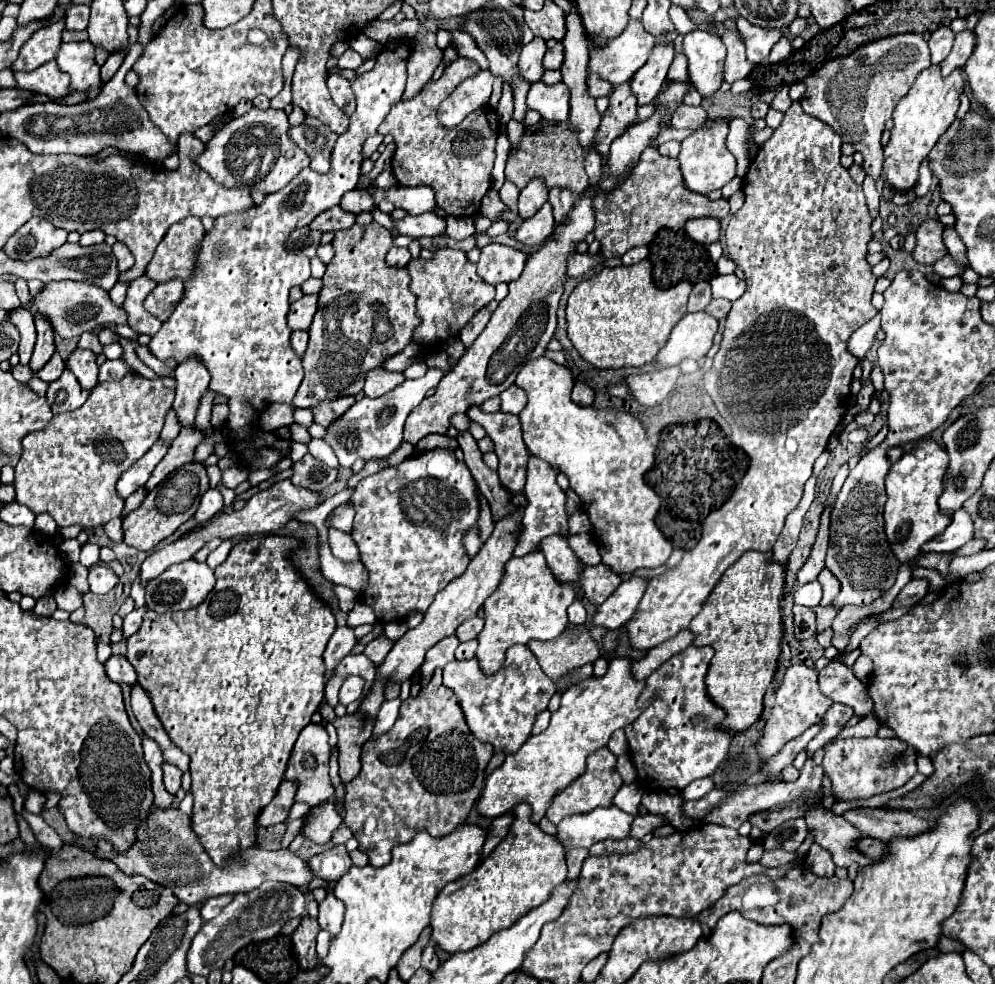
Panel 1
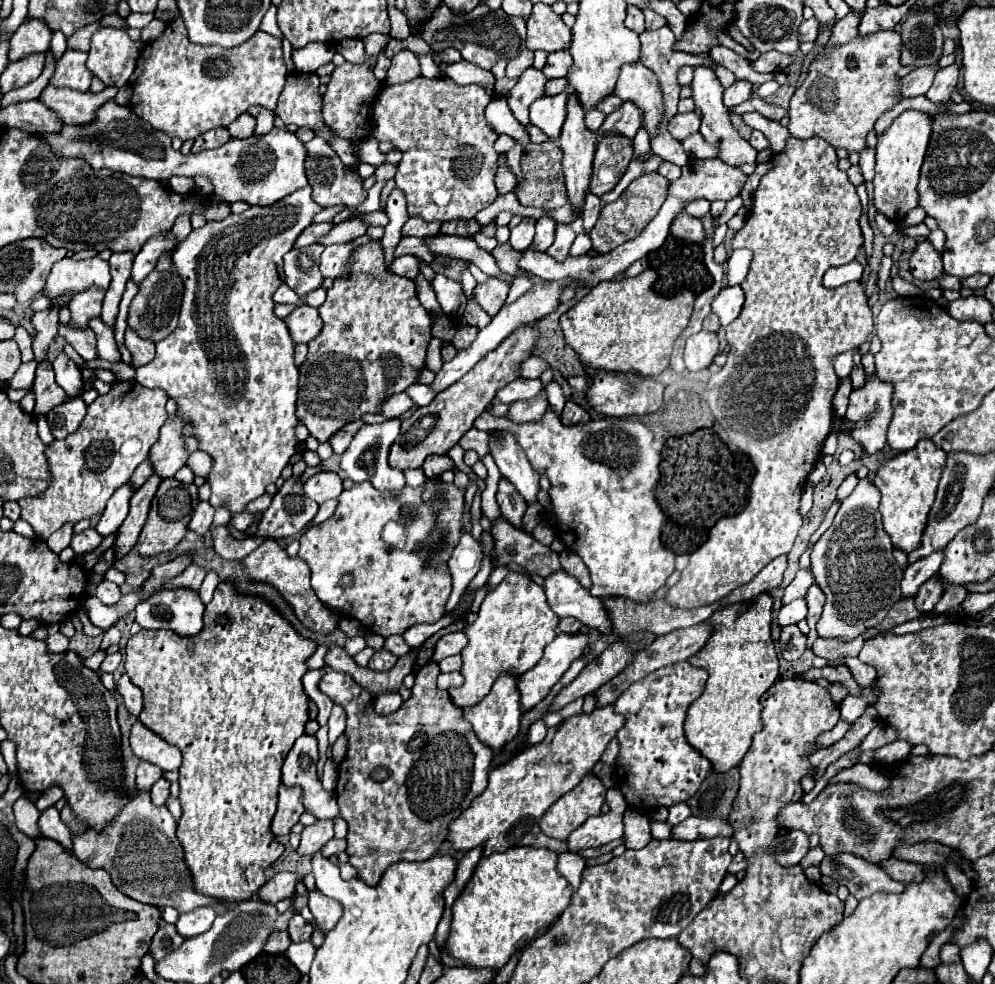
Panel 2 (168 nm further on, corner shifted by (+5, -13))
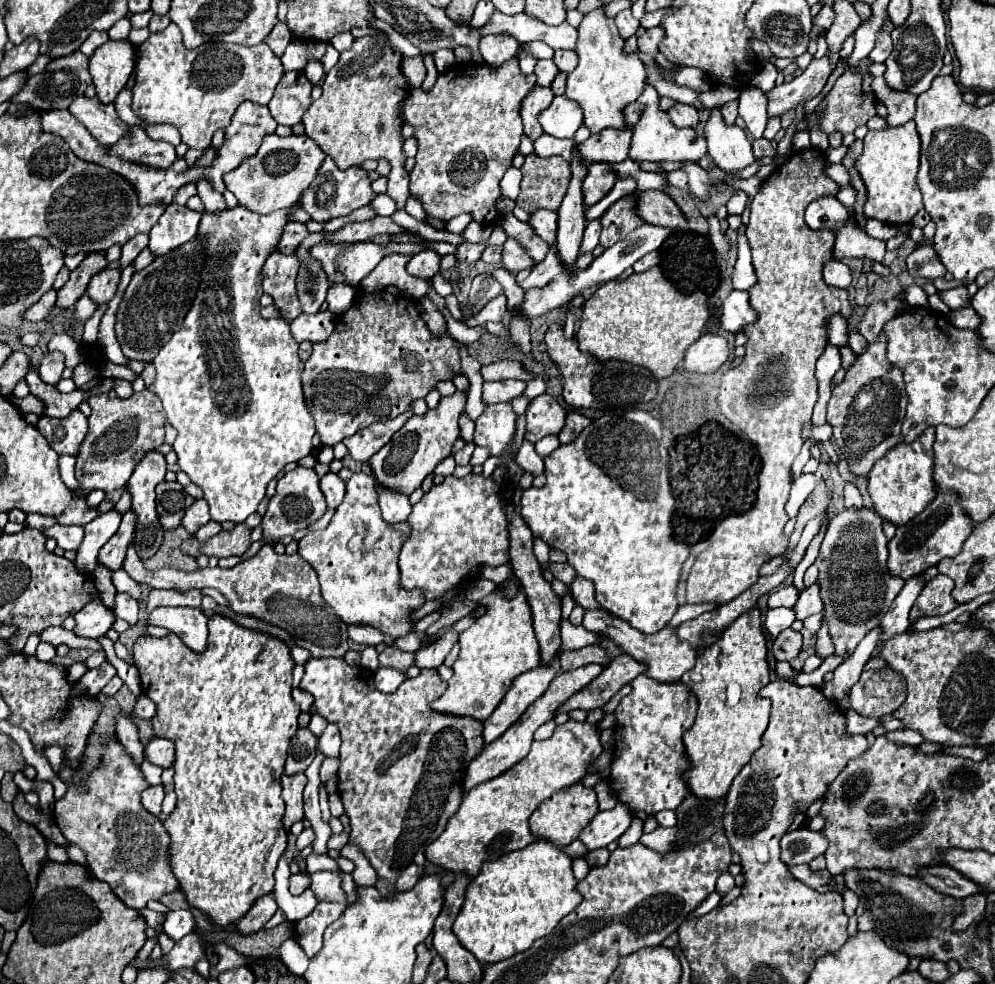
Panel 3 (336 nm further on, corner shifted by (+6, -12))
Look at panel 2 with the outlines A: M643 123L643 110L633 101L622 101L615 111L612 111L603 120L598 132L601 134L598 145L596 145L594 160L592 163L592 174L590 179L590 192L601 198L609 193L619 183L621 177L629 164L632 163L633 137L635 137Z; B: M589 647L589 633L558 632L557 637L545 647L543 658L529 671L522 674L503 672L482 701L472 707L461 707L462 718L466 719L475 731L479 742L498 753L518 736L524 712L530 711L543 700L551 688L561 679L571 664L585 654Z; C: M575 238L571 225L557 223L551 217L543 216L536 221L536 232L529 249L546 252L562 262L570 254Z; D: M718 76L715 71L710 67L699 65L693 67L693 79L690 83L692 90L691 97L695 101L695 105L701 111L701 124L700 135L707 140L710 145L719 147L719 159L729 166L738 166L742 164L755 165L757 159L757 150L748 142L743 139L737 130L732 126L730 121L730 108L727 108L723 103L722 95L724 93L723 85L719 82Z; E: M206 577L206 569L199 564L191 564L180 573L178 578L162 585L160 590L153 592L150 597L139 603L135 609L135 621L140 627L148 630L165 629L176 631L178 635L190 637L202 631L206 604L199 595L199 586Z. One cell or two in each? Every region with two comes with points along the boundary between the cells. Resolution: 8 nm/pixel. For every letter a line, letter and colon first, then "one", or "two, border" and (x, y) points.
A: two, border (601, 135), (606, 132), (614, 132), (624, 134), (632, 139)
B: two, border (520, 674), (517, 688), (520, 692), (520, 703), (524, 711)
C: two, border (557, 223), (553, 241), (546, 249), (546, 252)
D: one
E: two, border (162, 588), (186, 586), (197, 590)

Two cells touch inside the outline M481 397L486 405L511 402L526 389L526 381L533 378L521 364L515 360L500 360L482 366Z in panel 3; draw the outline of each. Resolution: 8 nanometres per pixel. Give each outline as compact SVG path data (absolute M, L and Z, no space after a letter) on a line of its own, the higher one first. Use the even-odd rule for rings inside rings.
M507 359L482 366L480 375L482 375L482 379L485 382L506 379L521 379L528 381L534 376L523 367L521 362Z
M506 379L493 382L482 381L481 397L486 405L501 402L511 402L526 389L526 381L521 379Z

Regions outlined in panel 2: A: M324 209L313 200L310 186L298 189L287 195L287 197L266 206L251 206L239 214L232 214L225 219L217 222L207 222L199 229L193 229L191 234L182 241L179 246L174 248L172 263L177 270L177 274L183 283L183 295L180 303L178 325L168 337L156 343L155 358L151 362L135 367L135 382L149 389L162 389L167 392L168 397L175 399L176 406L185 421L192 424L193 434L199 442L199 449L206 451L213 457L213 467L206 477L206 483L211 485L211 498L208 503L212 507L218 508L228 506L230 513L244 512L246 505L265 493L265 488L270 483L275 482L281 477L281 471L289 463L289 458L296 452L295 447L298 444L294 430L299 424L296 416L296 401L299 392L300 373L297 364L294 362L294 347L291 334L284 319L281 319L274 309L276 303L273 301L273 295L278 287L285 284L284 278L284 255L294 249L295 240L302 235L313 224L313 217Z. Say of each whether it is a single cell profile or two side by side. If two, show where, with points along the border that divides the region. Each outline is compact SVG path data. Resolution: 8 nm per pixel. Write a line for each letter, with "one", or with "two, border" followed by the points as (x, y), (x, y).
A: one

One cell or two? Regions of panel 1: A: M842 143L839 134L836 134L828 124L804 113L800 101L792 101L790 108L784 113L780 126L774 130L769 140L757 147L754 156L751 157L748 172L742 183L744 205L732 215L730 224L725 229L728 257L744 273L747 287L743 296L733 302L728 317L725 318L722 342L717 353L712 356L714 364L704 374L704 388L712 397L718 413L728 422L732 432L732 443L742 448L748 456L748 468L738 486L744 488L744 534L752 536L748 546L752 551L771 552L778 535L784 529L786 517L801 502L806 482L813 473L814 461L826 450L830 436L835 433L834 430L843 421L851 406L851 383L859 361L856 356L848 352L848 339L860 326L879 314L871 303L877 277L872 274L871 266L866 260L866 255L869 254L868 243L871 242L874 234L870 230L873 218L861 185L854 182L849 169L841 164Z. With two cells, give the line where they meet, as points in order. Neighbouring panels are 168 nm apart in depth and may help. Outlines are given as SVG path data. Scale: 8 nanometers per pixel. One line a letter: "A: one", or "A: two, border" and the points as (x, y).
A: one

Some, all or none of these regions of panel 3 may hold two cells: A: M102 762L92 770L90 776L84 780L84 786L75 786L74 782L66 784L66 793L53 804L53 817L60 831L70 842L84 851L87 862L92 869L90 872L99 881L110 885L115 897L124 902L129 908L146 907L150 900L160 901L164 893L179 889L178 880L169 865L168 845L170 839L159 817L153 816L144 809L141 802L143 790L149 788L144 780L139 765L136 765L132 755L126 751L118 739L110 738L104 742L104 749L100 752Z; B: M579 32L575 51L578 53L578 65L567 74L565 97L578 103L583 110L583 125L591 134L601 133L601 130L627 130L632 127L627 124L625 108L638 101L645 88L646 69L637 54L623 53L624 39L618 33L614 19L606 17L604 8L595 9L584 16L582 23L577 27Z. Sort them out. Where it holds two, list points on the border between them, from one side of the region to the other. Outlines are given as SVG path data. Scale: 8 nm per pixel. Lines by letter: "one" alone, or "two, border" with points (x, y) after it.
A: one
B: one

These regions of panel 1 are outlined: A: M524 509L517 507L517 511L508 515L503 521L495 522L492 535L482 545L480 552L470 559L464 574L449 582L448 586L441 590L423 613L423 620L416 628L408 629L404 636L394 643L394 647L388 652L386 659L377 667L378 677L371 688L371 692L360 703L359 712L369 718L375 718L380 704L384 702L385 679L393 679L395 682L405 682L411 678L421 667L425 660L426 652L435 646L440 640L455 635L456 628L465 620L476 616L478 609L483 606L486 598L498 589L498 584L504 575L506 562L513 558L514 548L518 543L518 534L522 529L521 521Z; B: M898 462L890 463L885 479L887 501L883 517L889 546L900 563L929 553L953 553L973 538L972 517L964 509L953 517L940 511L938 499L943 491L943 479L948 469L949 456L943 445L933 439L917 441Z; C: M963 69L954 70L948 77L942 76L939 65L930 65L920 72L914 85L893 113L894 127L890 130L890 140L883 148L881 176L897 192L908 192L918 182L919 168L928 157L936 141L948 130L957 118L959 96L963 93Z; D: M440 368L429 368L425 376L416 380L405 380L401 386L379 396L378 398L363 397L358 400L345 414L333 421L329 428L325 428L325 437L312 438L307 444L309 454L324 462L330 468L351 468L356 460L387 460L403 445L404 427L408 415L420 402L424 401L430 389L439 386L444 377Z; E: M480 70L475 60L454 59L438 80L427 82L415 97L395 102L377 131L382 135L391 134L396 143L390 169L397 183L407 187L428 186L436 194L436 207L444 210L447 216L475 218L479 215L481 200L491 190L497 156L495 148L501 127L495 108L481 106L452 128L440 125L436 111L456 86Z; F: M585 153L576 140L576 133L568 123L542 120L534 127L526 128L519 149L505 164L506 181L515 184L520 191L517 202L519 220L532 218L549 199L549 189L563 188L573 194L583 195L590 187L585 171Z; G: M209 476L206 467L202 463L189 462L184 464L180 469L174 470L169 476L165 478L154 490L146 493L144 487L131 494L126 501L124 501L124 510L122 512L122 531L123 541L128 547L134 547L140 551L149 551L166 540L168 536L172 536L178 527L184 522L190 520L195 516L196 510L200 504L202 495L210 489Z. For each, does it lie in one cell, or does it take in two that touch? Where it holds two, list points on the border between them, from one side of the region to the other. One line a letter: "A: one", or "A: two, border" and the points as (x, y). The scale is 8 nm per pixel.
A: one
B: two, border (952, 517), (940, 533), (920, 547), (920, 555)
C: one
D: two, border (322, 439), (330, 446), (340, 466)
E: one
F: two, border (549, 188), (538, 177), (534, 177), (521, 191)
G: two, border (147, 493), (141, 503), (122, 518)

